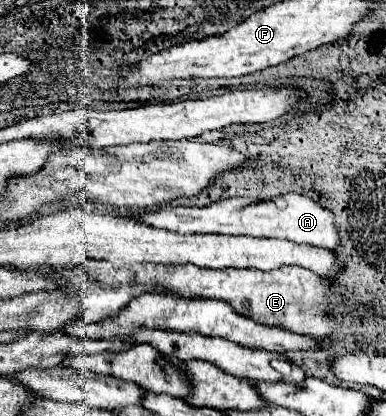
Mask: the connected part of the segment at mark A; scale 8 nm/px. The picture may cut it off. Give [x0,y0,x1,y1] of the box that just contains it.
[133,194,341,250]

